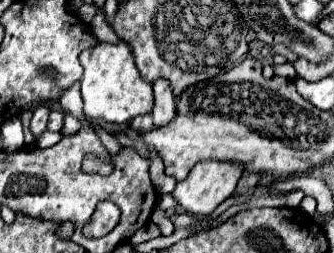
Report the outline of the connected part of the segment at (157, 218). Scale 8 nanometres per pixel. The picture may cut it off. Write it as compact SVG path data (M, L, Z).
M157 209L157 211L153 212L151 215L151 221L160 228L163 236L171 236L171 234L173 234L174 225L170 218L165 215L163 209Z

